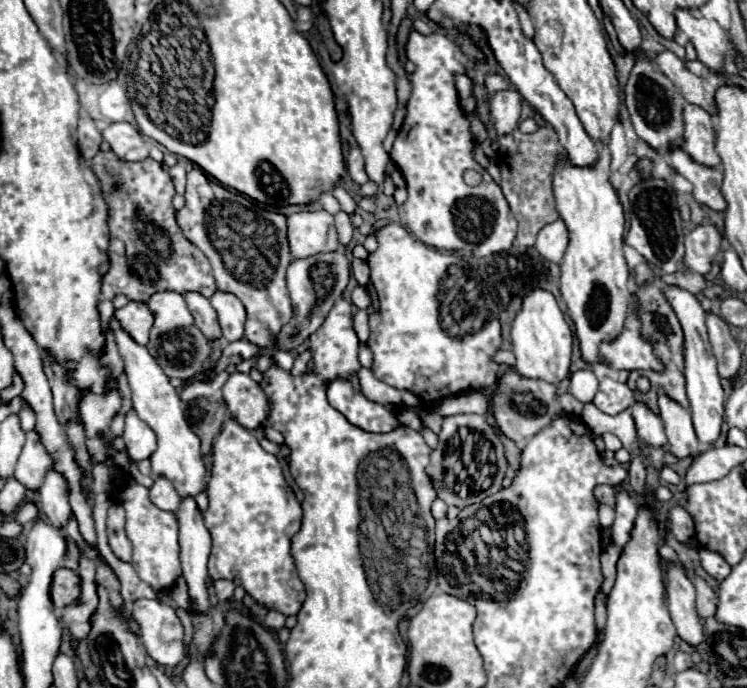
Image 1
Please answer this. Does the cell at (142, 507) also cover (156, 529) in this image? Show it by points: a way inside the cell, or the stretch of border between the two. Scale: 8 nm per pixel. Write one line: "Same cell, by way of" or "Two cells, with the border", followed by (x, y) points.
Same cell, by way of (148, 518)

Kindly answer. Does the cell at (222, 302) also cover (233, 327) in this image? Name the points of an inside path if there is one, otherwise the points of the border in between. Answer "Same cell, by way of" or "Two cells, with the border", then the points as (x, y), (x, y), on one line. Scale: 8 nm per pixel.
Same cell, by way of (231, 315)

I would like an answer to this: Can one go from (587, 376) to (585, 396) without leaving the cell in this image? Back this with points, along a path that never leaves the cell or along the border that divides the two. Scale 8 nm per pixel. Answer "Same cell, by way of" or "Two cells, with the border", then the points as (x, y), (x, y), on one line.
Same cell, by way of (587, 386)

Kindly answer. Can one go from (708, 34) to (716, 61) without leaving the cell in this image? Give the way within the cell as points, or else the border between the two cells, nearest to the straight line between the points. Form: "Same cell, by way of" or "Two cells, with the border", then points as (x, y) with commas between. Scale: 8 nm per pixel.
Same cell, by way of (703, 49)

